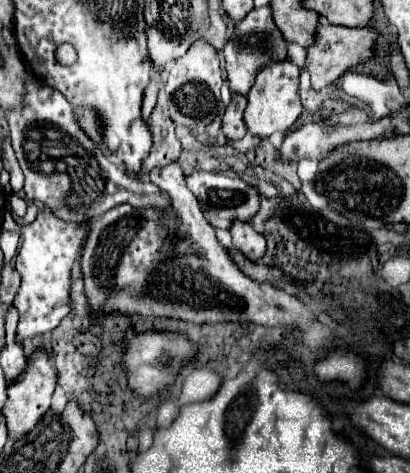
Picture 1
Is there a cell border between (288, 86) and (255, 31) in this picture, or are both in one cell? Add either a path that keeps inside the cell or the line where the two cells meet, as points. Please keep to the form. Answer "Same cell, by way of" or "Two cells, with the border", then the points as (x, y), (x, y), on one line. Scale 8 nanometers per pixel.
Two cells, with the border (247, 96), (248, 91), (250, 91), (255, 83), (257, 74), (262, 69), (287, 58)

